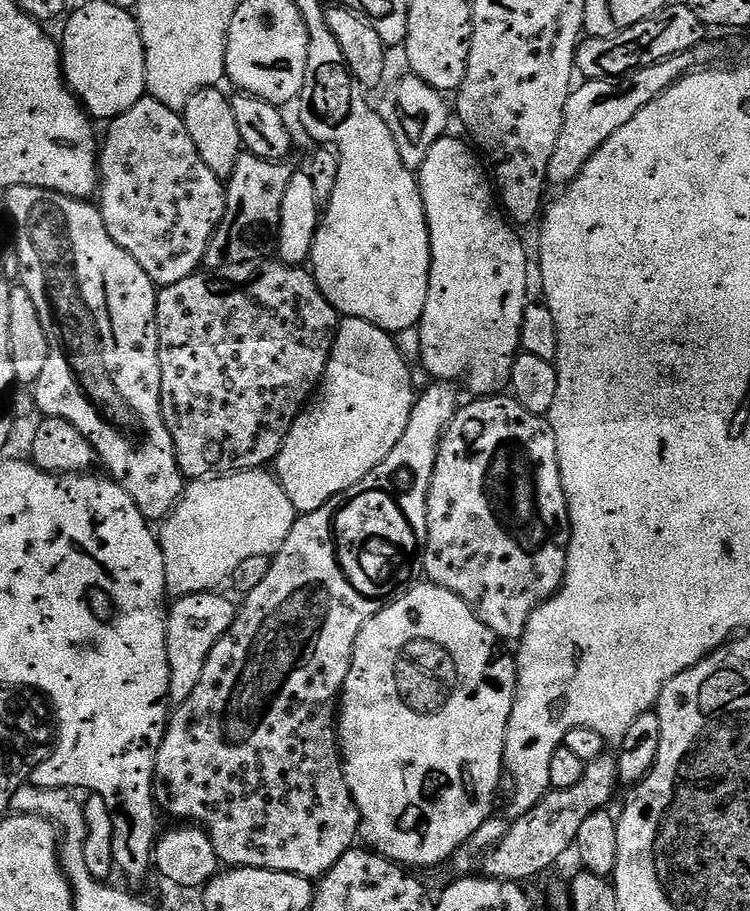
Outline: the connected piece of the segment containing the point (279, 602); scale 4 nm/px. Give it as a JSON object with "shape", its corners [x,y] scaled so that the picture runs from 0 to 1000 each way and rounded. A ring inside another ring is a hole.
{"shape":[[[576,419],[572,420],[572,426],[556,434],[555,442],[549,446],[547,454],[547,463],[541,463],[541,473],[536,476],[536,481],[531,481],[531,490],[525,490],[525,494],[520,494],[520,498],[515,498],[515,503],[509,503],[509,507],[504,512],[499,512],[499,516],[493,516],[493,520],[488,520],[488,525],[483,525],[483,529],[477,529],[472,533],[467,533],[467,538],[461,538],[456,542],[451,542],[445,547],[440,547],[440,551],[435,551],[424,560],[417,562],[407,562],[396,565],[392,577],[387,582],[387,591],[381,591],[381,595],[376,595],[376,604],[371,604],[368,609],[363,611],[363,620],[360,621],[360,630],[355,630],[353,637],[347,640],[339,648],[333,648],[325,655],[325,664],[319,664],[312,683],[307,687],[307,692],[301,692],[301,696],[293,700],[293,704],[285,709],[285,714],[280,714],[280,722],[275,722],[275,732],[269,735],[269,745],[264,748],[264,753],[259,753],[259,762],[253,762],[253,766],[248,766],[248,771],[243,771],[228,783],[224,800],[219,804],[219,813],[213,817],[213,822],[208,829],[208,854],[205,857],[205,877],[215,892],[225,891],[231,896],[231,901],[235,902],[255,902],[257,906],[265,907],[277,914],[277,919],[283,921],[285,933],[291,937],[295,950],[304,953],[348,953],[349,955],[365,955],[367,957],[391,957],[399,962],[412,964],[425,964],[433,957],[439,957],[445,951],[445,946],[451,946],[451,942],[456,942],[456,937],[461,937],[476,925],[477,914],[480,912],[480,895],[475,888],[473,880],[469,879],[469,873],[464,866],[464,859],[459,853],[459,840],[453,833],[453,818],[451,816],[451,769],[455,760],[459,759],[459,750],[464,743],[464,737],[469,730],[469,710],[475,707],[477,696],[483,692],[483,687],[495,676],[503,676],[509,668],[523,662],[529,654],[540,649],[541,641],[533,637],[544,637],[563,619],[565,608],[565,596],[571,589],[571,539],[576,532],[576,521],[579,520],[579,507],[587,483],[592,480],[592,474],[597,470],[597,464],[601,463],[611,451],[611,442],[608,443],[609,427],[597,419]]]}

